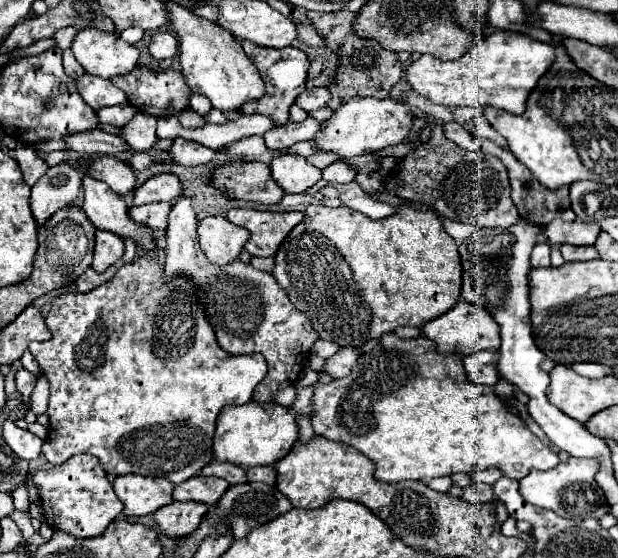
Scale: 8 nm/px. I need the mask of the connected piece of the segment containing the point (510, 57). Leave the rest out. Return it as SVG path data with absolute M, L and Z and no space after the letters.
M494 30L456 60L440 60L434 54L422 54L420 60L406 68L406 80L410 82L412 90L436 104L472 106L476 110L494 106L510 114L520 114L524 112L528 94L552 68L554 60L554 46L548 42L532 40L532 36L526 36L524 32Z

